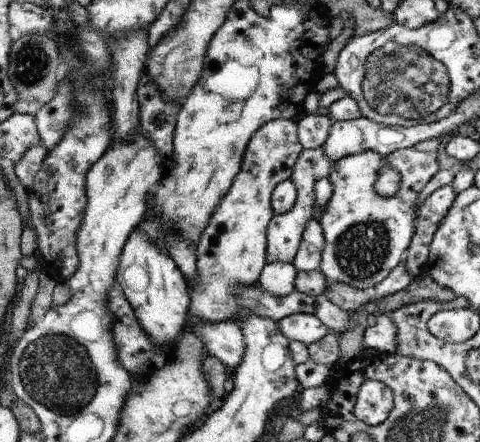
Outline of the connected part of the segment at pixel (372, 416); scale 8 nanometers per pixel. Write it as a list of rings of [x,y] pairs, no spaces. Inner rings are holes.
[[[366,380],[357,392],[356,417],[365,424],[381,424],[392,412],[395,395],[389,386],[376,380]]]

